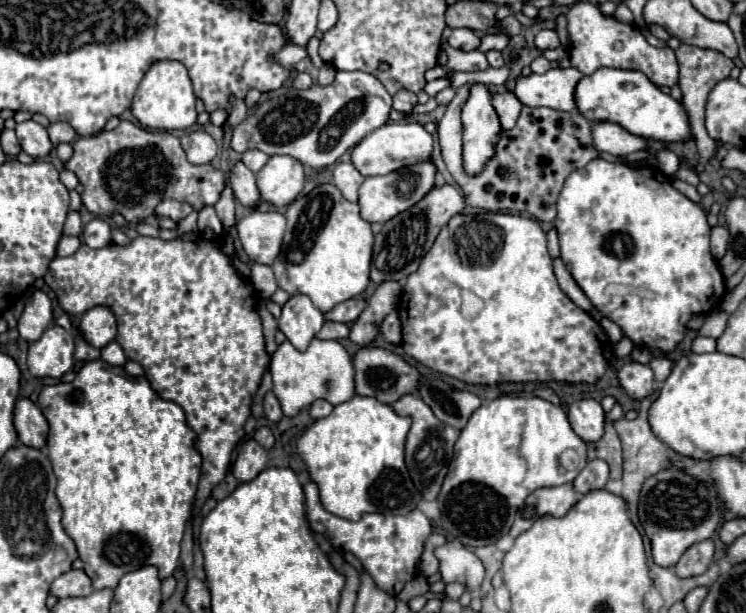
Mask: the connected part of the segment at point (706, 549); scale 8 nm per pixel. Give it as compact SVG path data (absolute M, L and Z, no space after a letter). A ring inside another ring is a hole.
M706 539L700 543L694 543L678 561L678 565L674 567L674 571L680 577L694 577L694 575L702 575L708 565L714 559L714 541Z

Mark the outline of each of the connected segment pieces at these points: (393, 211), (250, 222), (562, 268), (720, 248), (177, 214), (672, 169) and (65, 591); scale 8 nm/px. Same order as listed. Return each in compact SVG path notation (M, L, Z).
M426 159L414 165L402 167L398 171L392 171L388 175L366 177L364 183L360 185L360 199L358 199L362 219L368 223L386 223L398 213L410 209L434 187L434 175L436 175L436 165L432 159Z
M252 211L236 223L240 243L252 263L272 265L280 253L282 237L286 229L286 217L280 211Z
M554 259L554 273L556 273L556 279L558 279L558 285L560 289L578 305L582 307L584 311L592 311L594 305L590 303L590 299L584 295L584 291L576 285L574 277L570 275L570 271L566 269L566 265L562 263L562 259Z
M714 227L710 239L712 239L712 255L714 255L716 259L722 259L724 253L726 253L726 249L728 249L730 231L728 231L726 227Z
M162 199L156 207L156 213L162 217L170 217L176 223L182 221L188 213L192 211L192 205L186 201L178 201L178 199Z
M662 149L656 155L656 159L658 159L658 169L664 171L666 175L674 175L680 169L680 157L674 155L674 153L670 153L668 149Z
M80 569L80 571L66 571L62 573L58 579L52 581L50 585L50 595L54 597L84 597L90 595L92 589L92 581L88 579L88 575Z

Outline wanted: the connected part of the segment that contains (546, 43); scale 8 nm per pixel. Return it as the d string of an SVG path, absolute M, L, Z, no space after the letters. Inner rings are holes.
M542 29L542 31L536 35L536 47L538 47L540 51L560 47L558 33L556 33L556 31L552 31L552 29Z

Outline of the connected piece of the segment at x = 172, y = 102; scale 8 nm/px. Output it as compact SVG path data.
M176 59L156 61L136 89L132 113L142 125L150 127L151 130L174 131L192 127L198 121L198 111L188 69Z

